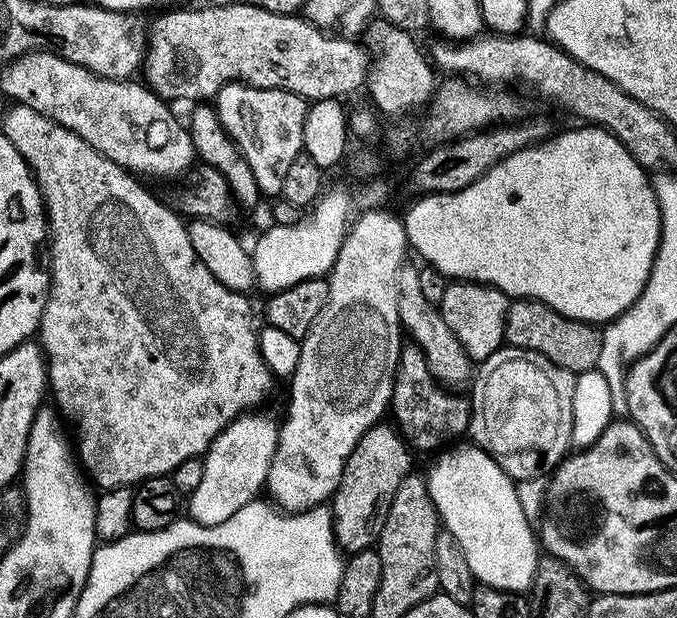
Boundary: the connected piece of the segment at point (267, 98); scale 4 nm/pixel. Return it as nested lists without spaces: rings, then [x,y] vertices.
[[[237,82],[222,86],[214,103],[222,126],[226,126],[230,138],[234,138],[246,162],[250,162],[250,170],[254,170],[254,178],[258,178],[261,193],[268,198],[279,197],[290,162],[304,151],[302,126],[306,122],[309,101],[282,90],[250,88]]]

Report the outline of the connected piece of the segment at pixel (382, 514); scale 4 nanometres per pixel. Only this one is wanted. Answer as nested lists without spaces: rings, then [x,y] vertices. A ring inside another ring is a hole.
[[[377,422],[362,434],[350,458],[346,458],[342,478],[330,501],[336,542],[348,554],[371,548],[379,541],[382,526],[386,526],[386,514],[390,514],[390,502],[394,502],[398,486],[413,471],[413,449],[400,435],[399,428],[384,423]]]

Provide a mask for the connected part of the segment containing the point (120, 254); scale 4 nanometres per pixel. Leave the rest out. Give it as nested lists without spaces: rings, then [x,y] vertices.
[[[13,103],[11,107],[4,116],[2,135],[16,147],[18,154],[22,154],[36,179],[40,197],[44,199],[46,236],[50,244],[52,240],[52,276],[50,272],[48,301],[40,315],[38,329],[38,343],[48,361],[51,399],[52,396],[56,399],[55,407],[74,437],[74,451],[79,463],[87,479],[97,489],[126,488],[139,484],[141,480],[148,480],[151,476],[169,475],[175,468],[182,466],[182,462],[203,457],[231,420],[259,409],[256,407],[272,392],[274,377],[260,353],[257,329],[252,329],[249,297],[222,286],[222,282],[218,282],[218,278],[214,278],[214,274],[206,270],[198,254],[194,254],[194,246],[190,246],[187,223],[183,219],[180,221],[154,193],[147,192],[135,175],[110,162],[110,158],[94,150],[94,146],[82,142],[82,138],[66,130],[66,126],[58,126],[58,122],[46,118],[46,114],[38,114],[38,110],[30,110],[30,106],[25,104]]]

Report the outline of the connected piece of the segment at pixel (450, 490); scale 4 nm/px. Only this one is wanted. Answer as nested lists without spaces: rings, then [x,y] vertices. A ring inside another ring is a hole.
[[[471,442],[457,443],[436,458],[432,469],[426,472],[428,493],[441,525],[462,546],[462,554],[466,554],[466,563],[477,581],[503,592],[527,593],[536,576],[538,536],[533,525],[528,525],[512,477],[502,471],[494,457]]]

